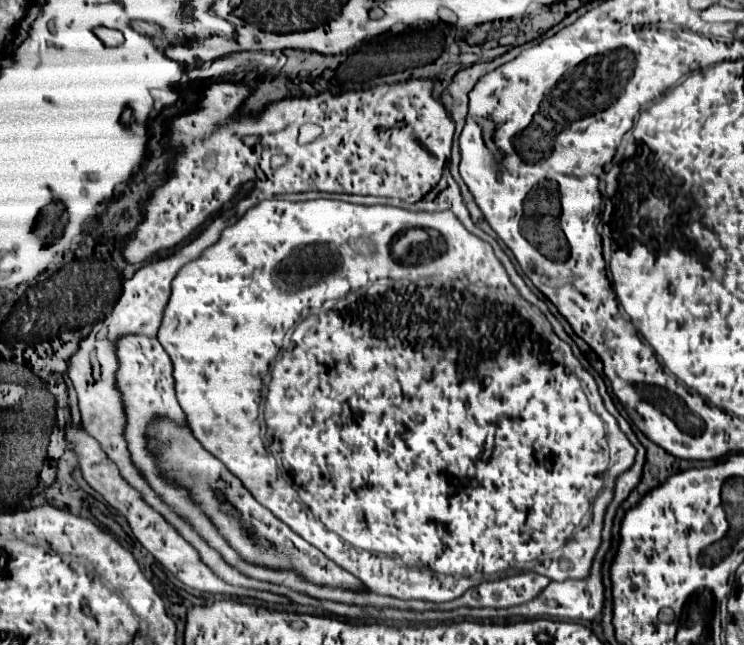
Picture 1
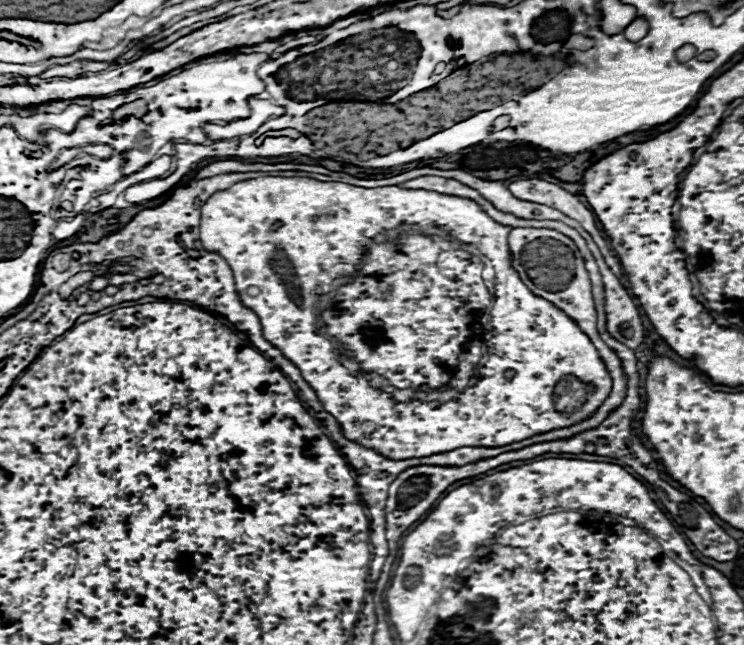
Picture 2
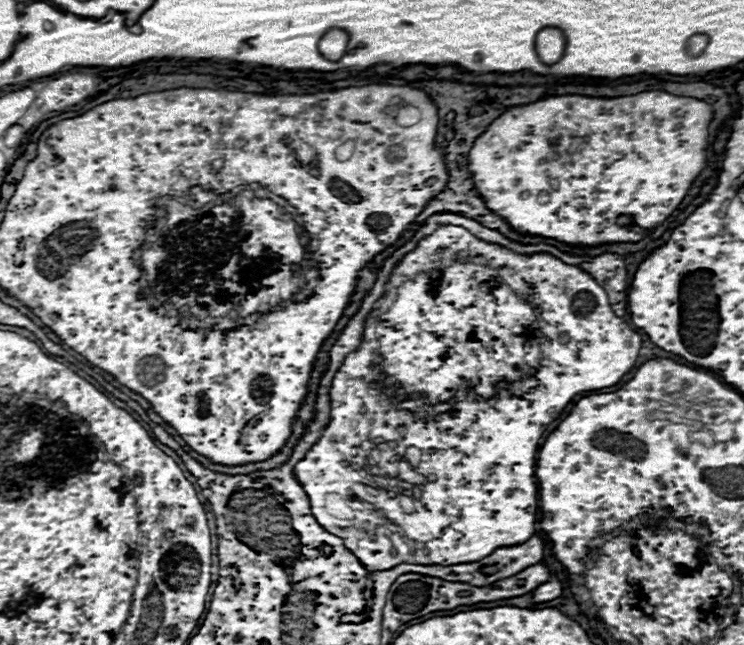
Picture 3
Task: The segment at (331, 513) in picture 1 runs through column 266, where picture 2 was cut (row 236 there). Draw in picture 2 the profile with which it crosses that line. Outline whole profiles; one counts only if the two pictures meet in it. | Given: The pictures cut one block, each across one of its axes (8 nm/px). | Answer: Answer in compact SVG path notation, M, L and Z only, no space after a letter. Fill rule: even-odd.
M266 176L266 178L254 178L254 180L244 180L244 182L238 182L238 184L234 184L234 186L230 186L230 188L228 188L228 190L220 190L220 192L216 192L216 194L212 194L212 196L210 196L210 198L208 198L208 200L206 200L206 204L204 204L204 206L202 206L202 220L200 220L200 242L202 242L202 246L204 246L204 250L208 250L208 252L218 252L218 254L220 254L220 256L222 256L222 258L224 258L224 260L226 260L226 262L228 262L228 266L230 266L230 270L232 270L232 276L234 276L234 282L236 282L236 292L238 292L238 296L240 296L240 300L242 300L242 304L244 304L244 306L246 306L246 308L250 308L250 310L254 310L254 312L256 312L256 316L258 316L258 318L260 318L260 322L262 322L262 332L264 332L264 338L266 338L266 340L268 340L268 342L270 342L270 344L274 344L274 346L276 346L276 348L278 348L278 350L280 350L280 352L282 352L282 356L286 356L286 358L288 358L288 360L290 360L290 362L292 362L292 364L294 364L294 366L296 366L296 368L298 368L298 370L300 370L300 372L302 372L302 378L304 378L304 380L306 380L306 382L308 382L308 384L310 384L310 386L312 386L312 388L314 388L314 392L316 392L316 394L318 394L318 400L320 400L320 402L322 402L322 406L324 406L324 408L326 408L326 412L330 412L330 414L332 414L332 416L334 416L334 418L336 418L336 420L338 420L338 424L340 424L340 428L342 428L342 434L344 434L344 436L346 436L346 438L348 438L348 440L354 440L354 442L358 442L358 444L362 444L362 446L366 446L366 448L372 448L372 450L374 450L374 452L378 452L378 454L382 454L382 456L386 456L386 458L390 458L390 460L406 460L406 458L424 458L424 456L434 456L434 454L444 454L444 452L448 452L448 451L450 451L450 452L452 452L452 450L456 450L456 448L462 448L462 447L480 447L480 446L481 446L481 447L484 447L484 448L498 448L498 446L506 446L506 444L512 444L512 442L520 442L520 440L526 440L526 438L530 438L530 436L536 436L536 434L546 434L546 432L550 432L550 430L558 430L558 428L566 428L566 426L572 426L572 424L578 424L578 422L582 422L582 420L586 420L586 418L590 418L590 416L592 416L592 414L594 414L594 412L596 412L596 410L598 410L598 406L600 406L600 404L602 404L602 402L604 402L604 400L606 400L606 398L608 398L608 396L610 396L610 392L612 392L612 378L610 378L610 374L608 374L608 370L606 370L606 364L604 364L604 362L602 362L602 358L600 358L600 354L598 354L598 350L596 350L596 346L594 346L594 344L592 344L592 342L590 342L590 338L588 338L588 336L586 336L586 334L584 334L584 332L580 332L580 328L578 328L578 324L576 324L576 322L574 322L574 320L572 320L572 318L570 318L570 316L566 316L566 314L564 314L564 312L562 312L562 310L560 310L560 308L558 308L558 306L554 306L554 304L550 304L550 302L548 302L548 300L544 300L544 298L540 298L540 296L536 296L536 294L532 294L532 292L530 292L530 288L526 288L526 284L522 284L522 280L520 280L520 276L518 276L518 272L516 272L516 270L514 270L514 268L512 268L512 252L510 252L510 248L508 248L508 234L510 234L510 232L512 232L512 226L504 226L504 224L498 224L498 222L494 222L494 220L492 220L492 218L490 218L490 216L488 216L488 214L486 214L486 212L484 212L484 210L482 210L482 208L480 208L480 206L478 206L478 204L476 204L476 202L474 202L474 200L468 200L468 198L460 198L460 196L448 196L448 194L438 194L438 192L434 192L434 202L426 202L426 192L424 192L424 190L408 190L408 188L400 188L400 186L382 186L382 188L360 188L360 186L350 186L350 184L346 184L346 183L344 183L344 182L321 182L321 181L320 181L320 180L315 180L315 179L314 179L314 178L282 178L282 176ZM344 192L346 192L346 194L344 194ZM338 204L340 204L340 206L338 206ZM398 224L442 224L442 226L444 226L444 228L446 228L446 232L450 232L450 236L448 236L448 238L440 238L440 236L434 236L434 238L432 238L432 236L426 236L426 234L422 234L422 232L414 232L414 230L412 230L412 232L404 232L404 230L402 230L402 232L398 232L398 234L396 234L396 240L394 240L394 242L372 242L372 244L370 244L370 240L372 240L372 238L374 238L374 236L376 236L376 234L382 234L382 232L386 232L386 230L394 230L394 228L396 228L396 226L398 226ZM314 228L316 228L316 230L314 230ZM350 242L352 242L352 246L350 246ZM368 244L370 244L370 246L368 246ZM364 246L368 246L368 248L366 248L366 252L364 252L364 254L362 254L362 260L356 260L356 258L360 258L360 252L362 252L362 250L364 250ZM462 249L463 249L463 250L462 250ZM312 250L314 250L314 252L312 252ZM464 251L466 251L466 252L467 252L467 253L468 253L468 254L466 254L466 252L464 252ZM348 254L352 254L352 256L354 256L354 260L348 260ZM374 256L380 256L380 258L382 258L382 260L380 260L380 262L376 262L376 258L374 258ZM482 256L485 256L485 257L486 257L486 258L488 258L488 259L489 259L489 266L490 266L490 267L489 267L489 269L491 269L491 271L492 271L492 273L493 273L493 275L494 275L494 278L495 278L495 273L496 273L496 280L494 280L494 284L496 284L496 289L494 289L494 290L493 290L493 291L490 291L490 288L488 288L488 286L486 286L486 284L484 284L484 280L482 280L482 270L484 270L484 264L483 264L483 262L482 262L482 261L481 261L481 257L482 257ZM475 257L476 257L476 259L477 259L477 258L478 258L478 259L479 259L479 260L474 260L474 259L475 259ZM388 260L392 260L392 262L394 262L394 260L398 260L398 264L396 264L396 266L394 266L394 264L392 264L392 266L390 266L390 264L388 264ZM490 260L492 260L492 263L491 263L491 261L490 261ZM493 266L494 266L494 267L493 267ZM336 278L340 278L340 284L338 284L338 286L336 286L336 290L334 290L334 292L332 292L332 282L334 282L334 280L336 280ZM248 286L258 286L258 288L260 288L260 294L258 294L258 296L248 296L248 294L246 294L246 288L248 288ZM330 292L332 292L332 296L330 296L330 300L328 300L328 302L330 302L330 306L320 306L320 302L318 302L318 298L320 298L320 296L324 296L324 294L330 294ZM484 338L486 338L486 340L484 340ZM342 358L346 358L346 360L350 360L350 362L356 362L356 364L358 364L358 366L360 366L360 374L356 374L356 376L352 376L352 374L350 374L350 372L348 372L348 370L346 370L346 368L344 368L344 366L342 366ZM386 358L388 358L388 360L390 360L390 362L386 362ZM386 368L388 368L388 374L386 374ZM372 372L376 372L376 374L380 374L380 376L384 376L384 378L386 378L386 376L406 376L406 378L408 378L408 380L406 380L406 384L408 384L408 382L410 382L410 384L408 384L408 386L420 386L420 384L428 384L428 388L438 388L438 390L452 390L452 392L458 392L458 396L456 396L456 400L450 400L450 402L446 402L446 404L440 404L440 402L438 402L438 401L429 401L429 402L420 402L420 400L412 400L412 402L410 402L410 404L396 404L396 402L394 402L394 400L392 400L392 396L390 396L390 394L386 394L386 392L380 392L380 390L378 390L378 388L370 388L370 386L368 386L368 374L372 374ZM568 374L574 374L574 376L576 376L576 378L580 378L580 380L582 380L582 382L592 382L592 384L594 384L594 386L596 386L596 390L594 390L594 394L592 394L592 396L588 396L588 402L586 402L586 404L584 404L584 406L582 406L582 408L578 408L578 410L576 410L576 412L574 412L574 414L572 414L572 416L562 416L562 414L560 414L560 412L556 412L556 410L554 410L554 404L552 404L552 390L554 390L554 386L556 386L556 382L558 382L558 380L562 380L562 378L564 378L564 376L568 376Z

